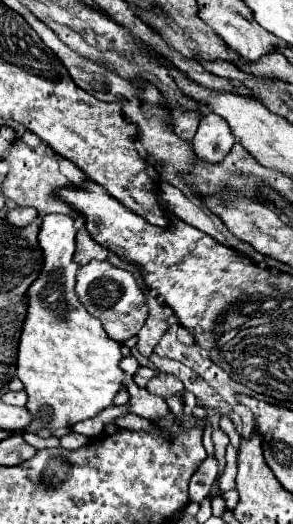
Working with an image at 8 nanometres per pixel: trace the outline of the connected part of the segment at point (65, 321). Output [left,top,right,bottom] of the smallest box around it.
[17,215,125,435]

